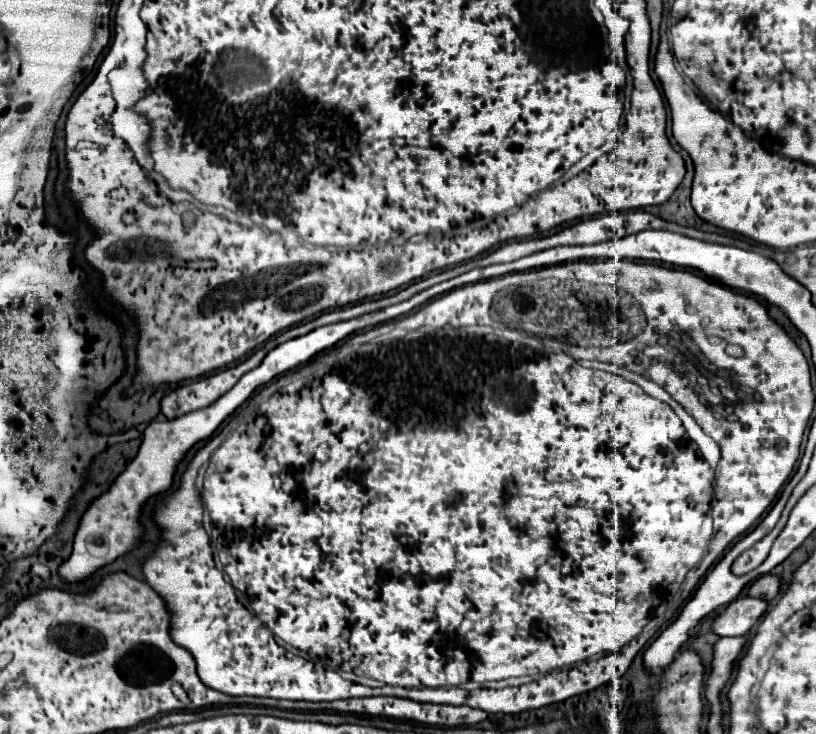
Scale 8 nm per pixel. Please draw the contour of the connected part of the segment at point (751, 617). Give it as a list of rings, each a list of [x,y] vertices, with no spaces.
[[[751,596],[737,598],[715,620],[713,632],[719,636],[743,636],[767,612],[767,606],[769,606],[769,602],[765,602],[761,598],[751,598]]]

